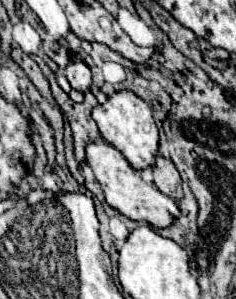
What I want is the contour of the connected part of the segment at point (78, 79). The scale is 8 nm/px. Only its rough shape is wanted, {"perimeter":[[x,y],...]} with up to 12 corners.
{"perimeter":[[83,61],[69,63],[65,77],[81,93],[91,87],[91,69]]}

